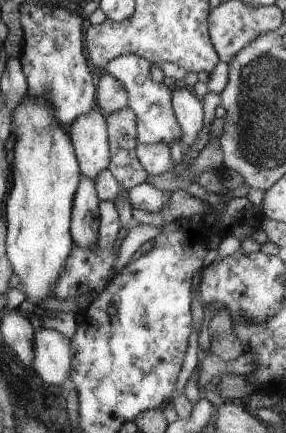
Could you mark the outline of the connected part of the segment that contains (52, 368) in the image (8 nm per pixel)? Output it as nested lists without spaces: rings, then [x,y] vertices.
[[[43,326],[35,331],[32,367],[47,385],[69,381],[72,356],[69,338]]]

